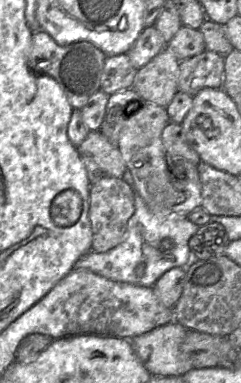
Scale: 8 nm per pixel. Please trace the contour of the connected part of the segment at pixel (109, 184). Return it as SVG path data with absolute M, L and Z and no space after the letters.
M102 177L90 186L89 219L92 231L91 251L106 253L125 240L127 223L135 211L134 195L122 178Z

